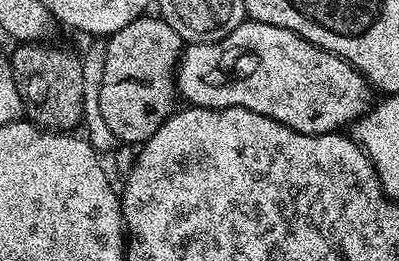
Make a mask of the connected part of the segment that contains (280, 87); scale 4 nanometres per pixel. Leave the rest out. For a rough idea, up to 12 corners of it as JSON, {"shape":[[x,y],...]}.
{"shape":[[245,19],[188,44],[176,90],[302,134],[374,104],[341,56]]}

